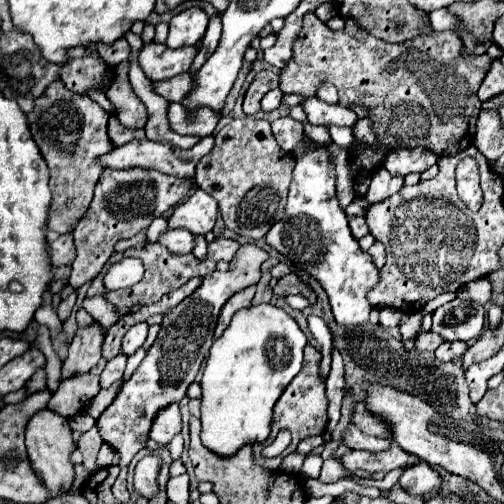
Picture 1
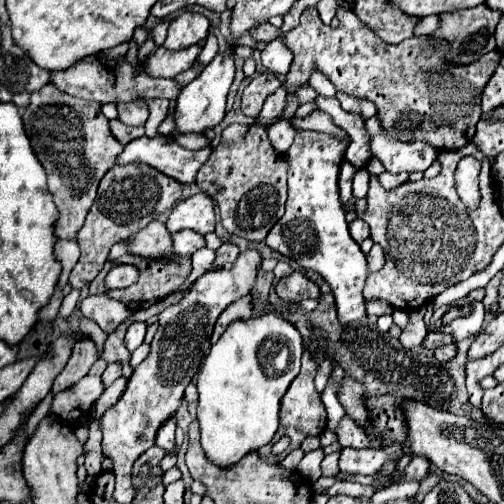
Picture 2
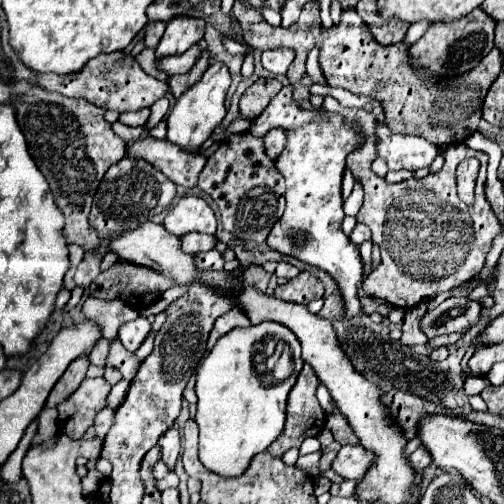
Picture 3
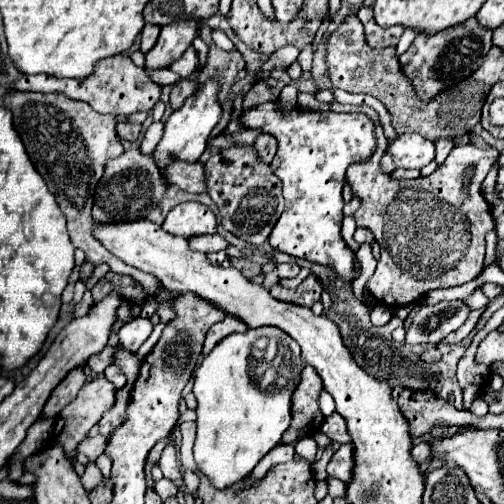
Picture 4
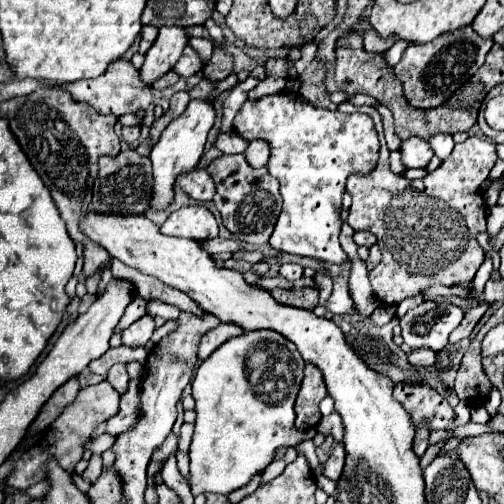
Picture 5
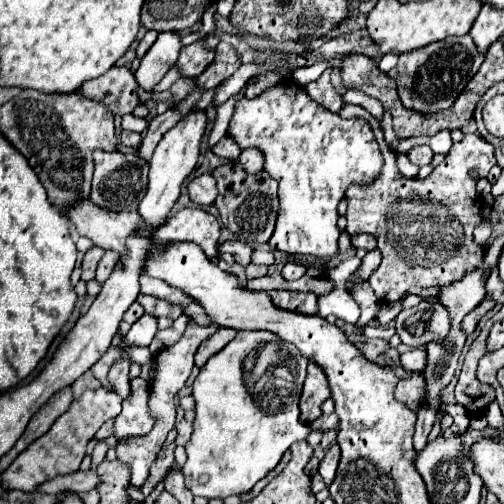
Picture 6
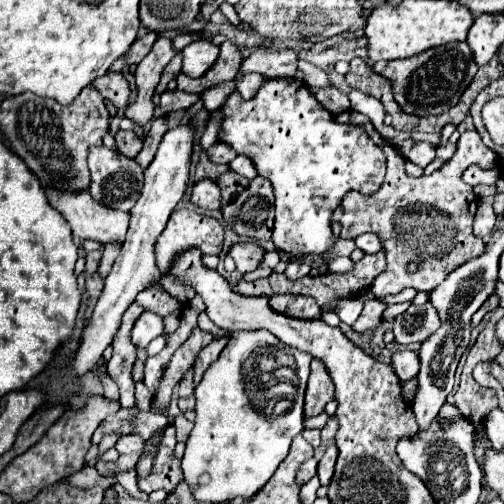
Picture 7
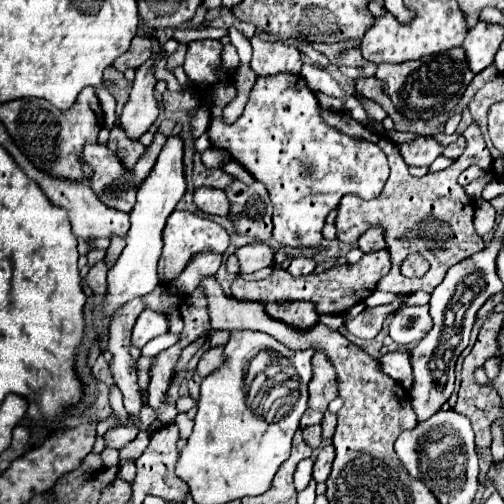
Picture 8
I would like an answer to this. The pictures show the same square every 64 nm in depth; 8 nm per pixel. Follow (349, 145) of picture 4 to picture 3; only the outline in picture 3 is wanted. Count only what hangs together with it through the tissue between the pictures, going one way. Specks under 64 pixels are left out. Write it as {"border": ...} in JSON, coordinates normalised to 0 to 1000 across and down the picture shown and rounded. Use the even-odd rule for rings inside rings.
{"border":[[[639,222],[623,242],[595,254],[563,258],[567,286],[548,313],[548,333],[567,353],[567,417],[532,464],[528,484],[567,508],[591,512],[607,524],[647,536],[671,563],[687,599],[687,623],[714,619],[706,563],[718,556],[718,516],[710,488],[702,488],[679,460],[679,349],[690,306],[722,286],[722,262],[687,246],[667,222]]]}

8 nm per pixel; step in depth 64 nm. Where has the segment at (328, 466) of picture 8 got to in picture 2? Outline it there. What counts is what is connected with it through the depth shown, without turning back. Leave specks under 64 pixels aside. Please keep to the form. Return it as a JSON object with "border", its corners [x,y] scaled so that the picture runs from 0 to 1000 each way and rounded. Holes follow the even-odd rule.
{"border":[[[778,881],[770,889],[679,889],[671,929],[683,940],[746,940],[770,913],[798,909],[798,885]]]}

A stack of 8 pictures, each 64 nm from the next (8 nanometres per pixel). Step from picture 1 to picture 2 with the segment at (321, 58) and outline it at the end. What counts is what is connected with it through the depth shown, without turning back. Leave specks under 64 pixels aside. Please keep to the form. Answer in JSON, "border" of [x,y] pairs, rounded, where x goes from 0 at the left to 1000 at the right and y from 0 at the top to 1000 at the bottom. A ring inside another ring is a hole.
{"border":[[[690,8],[675,12],[675,52],[671,56],[647,52],[631,36],[627,16],[611,16],[611,20],[603,20],[595,48],[583,60],[575,60],[571,67],[556,67],[556,60],[548,60],[540,48],[524,44],[516,52],[504,52],[496,60],[496,71],[508,83],[540,83],[544,75],[560,75],[560,83],[579,99],[583,119],[579,119],[575,143],[567,147],[571,175],[575,171],[595,175],[595,171],[611,167],[615,139],[619,139],[619,131],[627,131],[667,171],[667,179],[687,183],[694,190],[738,198],[750,214],[750,234],[754,234],[758,250],[770,262],[778,262],[778,270],[786,270],[794,278],[845,278],[865,298],[905,298],[937,278],[937,270],[944,262],[944,246],[952,238],[956,179],[992,127],[992,103],[976,99],[976,103],[960,107],[944,127],[933,127],[929,135],[889,135],[885,127],[873,127],[873,103],[849,103],[849,95],[841,95],[841,79],[849,79],[849,71],[810,75],[798,87],[762,87],[758,79],[750,79],[750,71],[742,71],[742,63],[730,52],[722,52],[706,36],[706,28],[698,24],[698,16]]]}

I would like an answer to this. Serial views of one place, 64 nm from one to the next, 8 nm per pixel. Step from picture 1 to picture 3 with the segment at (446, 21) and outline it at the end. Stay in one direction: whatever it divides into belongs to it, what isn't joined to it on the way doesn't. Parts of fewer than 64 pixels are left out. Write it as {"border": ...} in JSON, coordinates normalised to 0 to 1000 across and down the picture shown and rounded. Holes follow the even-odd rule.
{"border":[[[817,48],[813,56],[810,56],[810,63],[806,63],[806,71],[802,71],[802,87],[810,87],[810,91],[817,91],[841,63],[845,63],[845,56],[849,56],[853,48]]]}

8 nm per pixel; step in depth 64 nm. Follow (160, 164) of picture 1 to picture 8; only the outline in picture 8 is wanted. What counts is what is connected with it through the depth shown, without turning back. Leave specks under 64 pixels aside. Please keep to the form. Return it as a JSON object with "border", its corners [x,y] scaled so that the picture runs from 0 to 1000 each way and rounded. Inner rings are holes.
{"border":[[[393,373],[385,381],[385,401],[405,425],[456,429],[456,401],[440,377],[425,373]]]}

